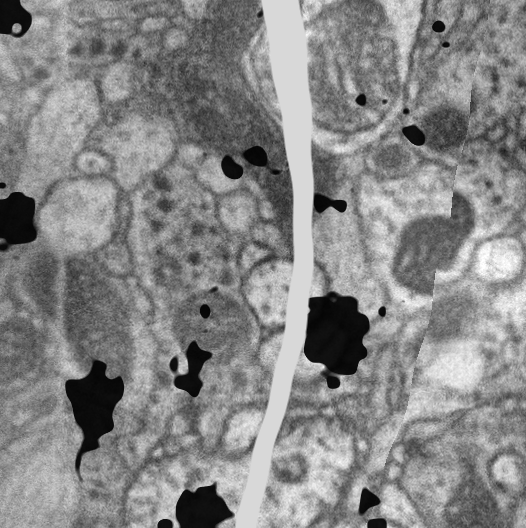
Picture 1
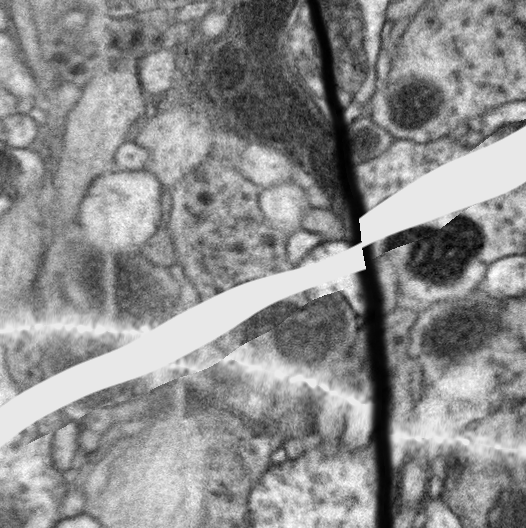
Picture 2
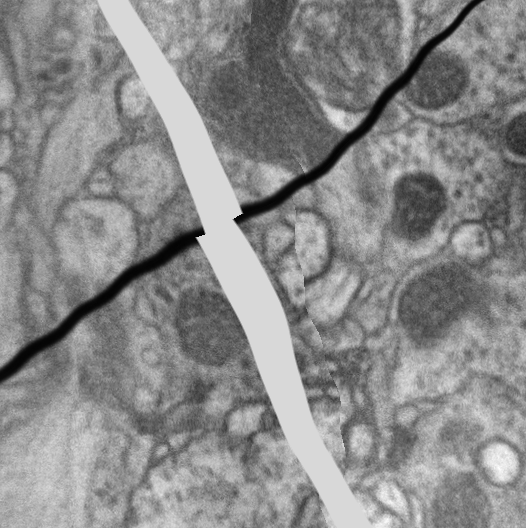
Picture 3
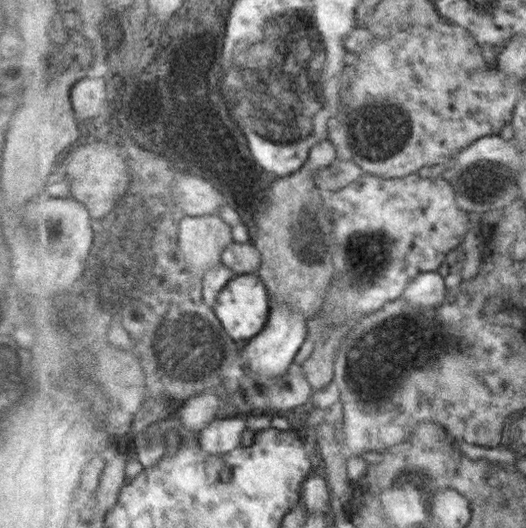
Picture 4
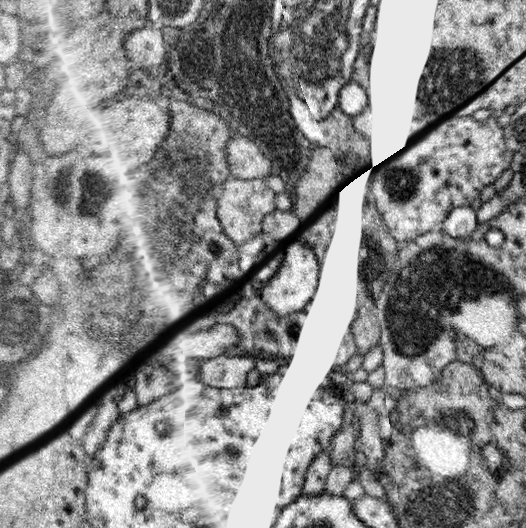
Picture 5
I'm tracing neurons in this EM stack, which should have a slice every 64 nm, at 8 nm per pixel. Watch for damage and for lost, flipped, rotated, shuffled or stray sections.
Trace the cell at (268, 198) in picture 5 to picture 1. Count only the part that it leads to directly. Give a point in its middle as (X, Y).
(241, 210)

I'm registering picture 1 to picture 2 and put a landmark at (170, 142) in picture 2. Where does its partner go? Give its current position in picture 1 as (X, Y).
(130, 150)

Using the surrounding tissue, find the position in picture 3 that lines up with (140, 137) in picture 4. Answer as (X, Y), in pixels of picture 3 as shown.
(219, 124)

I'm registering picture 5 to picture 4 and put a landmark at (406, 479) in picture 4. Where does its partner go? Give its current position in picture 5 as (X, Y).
(441, 420)

